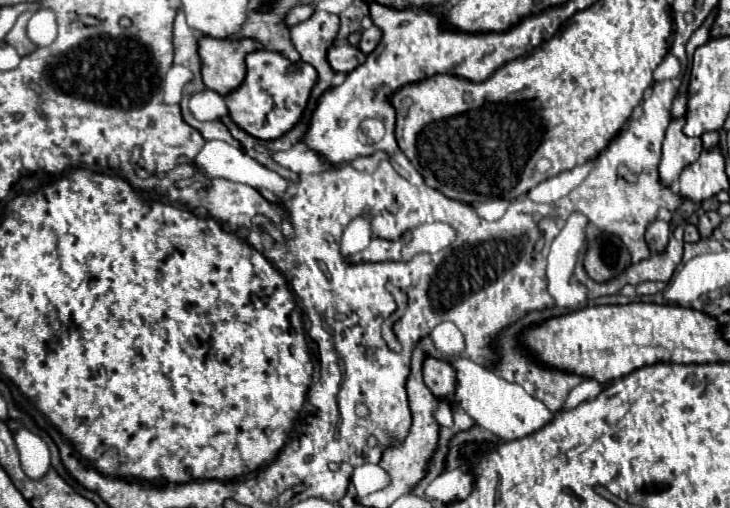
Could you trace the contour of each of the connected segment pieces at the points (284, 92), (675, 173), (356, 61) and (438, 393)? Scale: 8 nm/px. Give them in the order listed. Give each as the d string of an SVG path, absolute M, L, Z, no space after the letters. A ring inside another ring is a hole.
M257 50L247 56L247 76L243 84L225 96L229 116L247 134L259 140L277 140L293 128L309 100L309 92L317 82L317 70L305 62L291 62L279 52Z
M685 118L673 120L665 132L661 164L659 164L659 180L665 186L673 186L679 180L679 174L685 166L693 164L701 154L701 138L689 138L683 134Z
M351 44L331 46L331 50L329 50L329 64L335 72L351 72L365 60L367 60L367 56Z
M427 358L423 364L423 378L425 378L427 388L433 392L433 396L437 400L441 400L441 398L453 400L457 378L455 378L455 370L449 362Z

